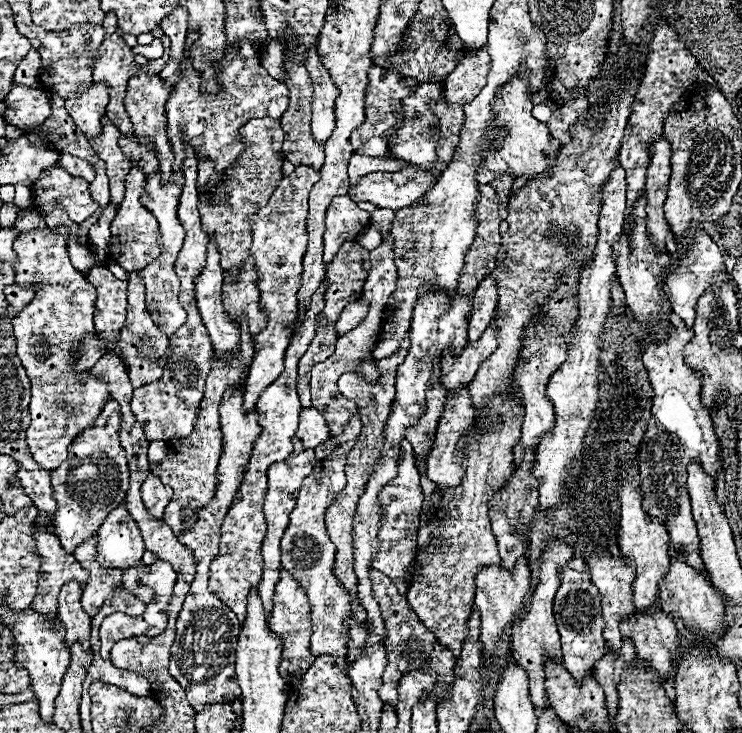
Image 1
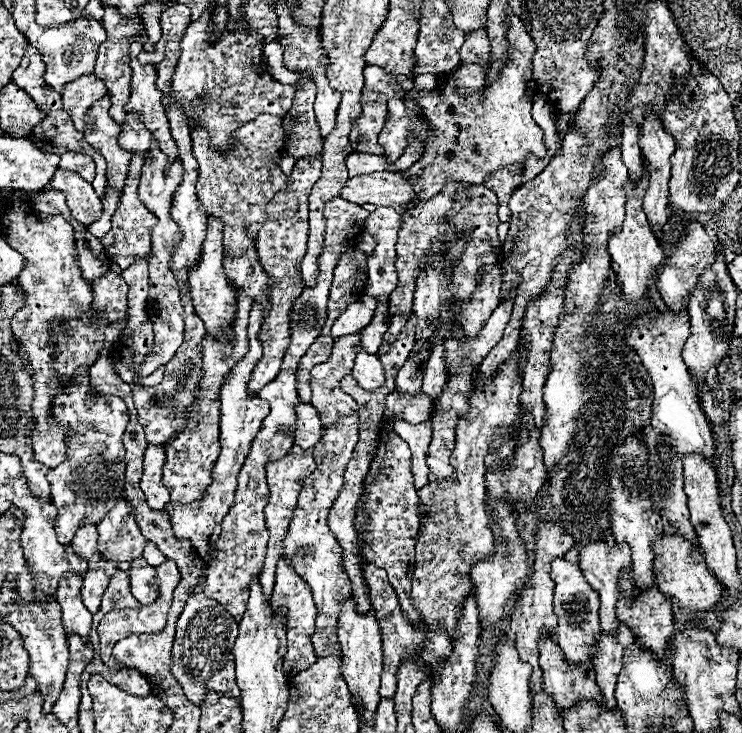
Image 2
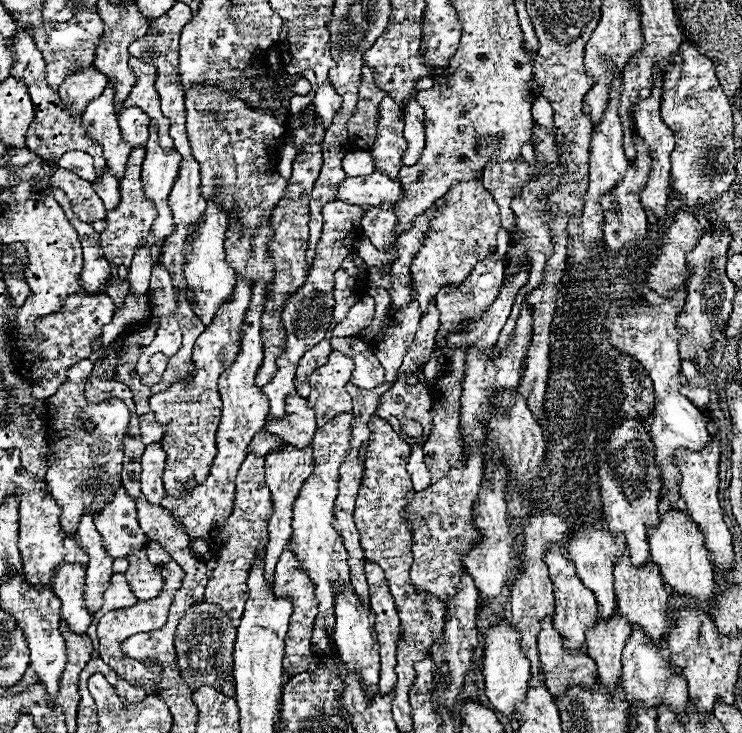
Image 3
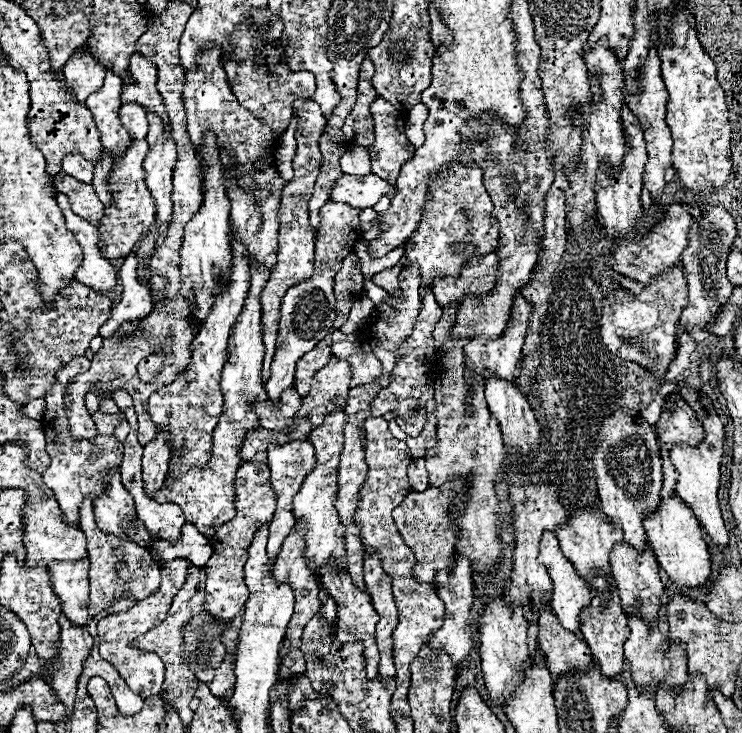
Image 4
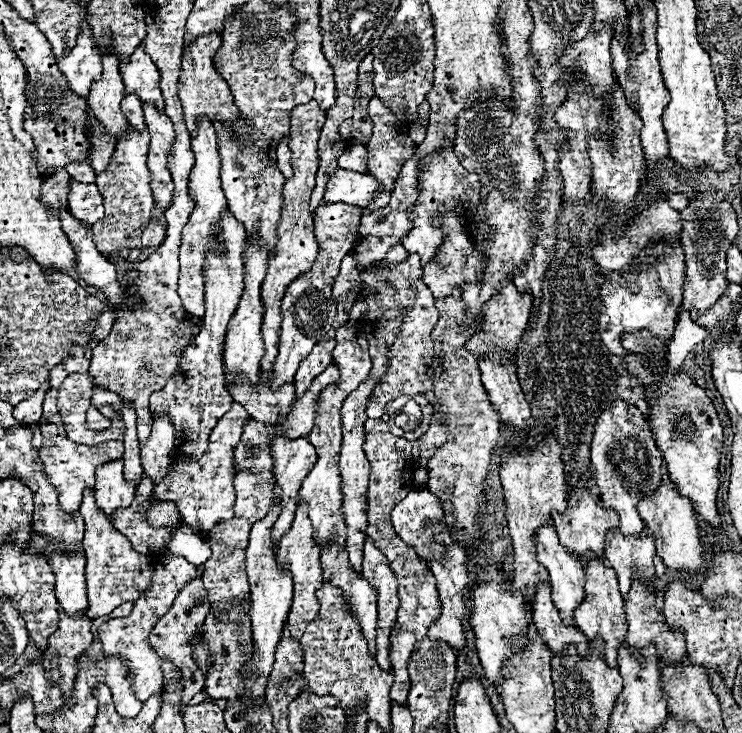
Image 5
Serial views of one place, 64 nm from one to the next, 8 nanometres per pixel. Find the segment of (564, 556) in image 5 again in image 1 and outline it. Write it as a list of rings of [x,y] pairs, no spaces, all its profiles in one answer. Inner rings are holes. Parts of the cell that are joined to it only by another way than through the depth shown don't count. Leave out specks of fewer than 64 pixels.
[[[568,566],[562,568],[562,584],[554,598],[554,618],[560,632],[564,668],[574,676],[576,682],[594,674],[594,664],[604,658],[606,646],[602,638],[604,620],[602,620],[602,596],[596,586],[590,582],[590,576]]]

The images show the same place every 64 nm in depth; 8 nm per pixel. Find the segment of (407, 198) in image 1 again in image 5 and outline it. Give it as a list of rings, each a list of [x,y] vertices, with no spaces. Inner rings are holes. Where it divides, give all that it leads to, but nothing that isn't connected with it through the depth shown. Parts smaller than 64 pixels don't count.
[[[336,170],[336,176],[328,182],[324,202],[346,202],[350,206],[366,208],[380,192],[380,182],[370,174],[358,174],[350,170]]]

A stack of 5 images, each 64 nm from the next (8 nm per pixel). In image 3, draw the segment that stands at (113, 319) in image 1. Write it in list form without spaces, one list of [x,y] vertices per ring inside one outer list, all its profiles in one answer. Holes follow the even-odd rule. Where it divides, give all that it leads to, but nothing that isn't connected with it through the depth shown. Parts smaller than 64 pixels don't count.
[[[112,276],[112,278],[104,284],[104,288],[102,288],[98,294],[110,296],[112,302],[114,302],[114,308],[118,310],[118,308],[124,306],[124,300],[126,300],[126,296],[128,296],[128,284],[126,284],[122,278]]]

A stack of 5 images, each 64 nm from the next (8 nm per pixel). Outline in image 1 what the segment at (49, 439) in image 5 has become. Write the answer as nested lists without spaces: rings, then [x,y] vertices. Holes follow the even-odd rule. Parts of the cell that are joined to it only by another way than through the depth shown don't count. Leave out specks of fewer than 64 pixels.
[[[111,398],[100,412],[96,424],[70,444],[68,460],[52,472],[52,488],[58,502],[54,528],[62,548],[68,554],[74,554],[76,546],[98,532],[106,516],[124,502],[128,492],[128,464],[124,458],[124,448],[118,440],[118,428],[120,406]]]

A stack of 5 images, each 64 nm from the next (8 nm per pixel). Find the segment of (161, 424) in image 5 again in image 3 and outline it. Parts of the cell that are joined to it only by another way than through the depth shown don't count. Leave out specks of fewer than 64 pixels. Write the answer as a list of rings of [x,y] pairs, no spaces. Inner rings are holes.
[[[150,444],[146,446],[142,454],[142,474],[140,474],[140,484],[142,492],[148,498],[150,504],[160,506],[160,502],[166,496],[166,490],[162,486],[162,470],[164,470],[164,460],[166,452],[162,450],[162,444]]]

